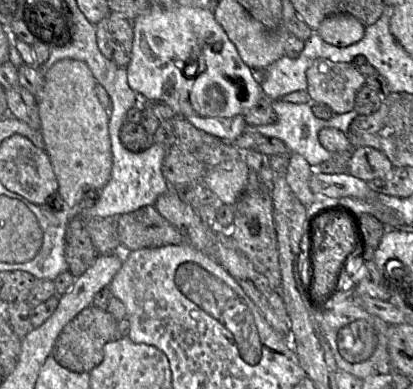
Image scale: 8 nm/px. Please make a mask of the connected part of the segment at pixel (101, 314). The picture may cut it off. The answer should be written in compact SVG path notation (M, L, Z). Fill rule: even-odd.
M94 305L82 310L61 331L52 348L51 355L62 367L77 373L90 373L103 360L104 345L116 338L117 321L106 310L101 310Z

